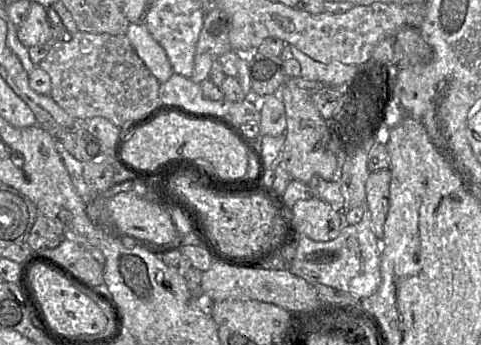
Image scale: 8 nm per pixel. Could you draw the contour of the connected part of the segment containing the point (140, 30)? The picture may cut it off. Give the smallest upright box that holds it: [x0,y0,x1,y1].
[125,22,174,83]

